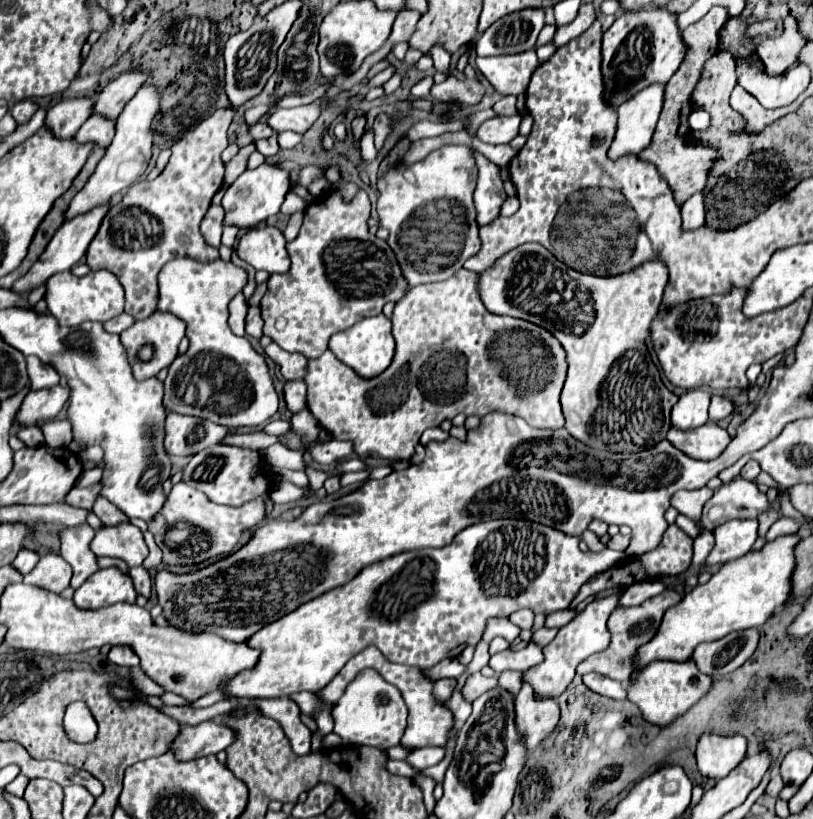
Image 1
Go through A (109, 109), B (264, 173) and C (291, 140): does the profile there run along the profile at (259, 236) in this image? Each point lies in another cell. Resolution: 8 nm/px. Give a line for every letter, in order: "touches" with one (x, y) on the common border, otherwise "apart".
A: apart
B: touches (256, 226)
C: apart

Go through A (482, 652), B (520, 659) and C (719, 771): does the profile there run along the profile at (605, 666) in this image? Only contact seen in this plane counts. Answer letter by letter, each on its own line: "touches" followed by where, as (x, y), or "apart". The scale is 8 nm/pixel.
A: apart
B: apart
C: apart

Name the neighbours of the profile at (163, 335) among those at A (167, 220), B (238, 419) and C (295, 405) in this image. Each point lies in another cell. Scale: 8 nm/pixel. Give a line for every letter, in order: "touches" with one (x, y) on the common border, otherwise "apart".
A: touches (147, 316)
B: touches (178, 318)
C: apart

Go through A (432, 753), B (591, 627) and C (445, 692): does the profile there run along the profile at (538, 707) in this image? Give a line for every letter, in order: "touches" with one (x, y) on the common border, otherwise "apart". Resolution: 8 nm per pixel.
A: apart
B: touches (534, 695)
C: apart

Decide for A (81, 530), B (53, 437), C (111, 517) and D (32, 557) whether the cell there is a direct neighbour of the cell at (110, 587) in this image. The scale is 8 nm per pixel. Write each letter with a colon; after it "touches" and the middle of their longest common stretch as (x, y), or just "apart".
A: touches (87, 578)
B: apart
C: apart
D: apart

